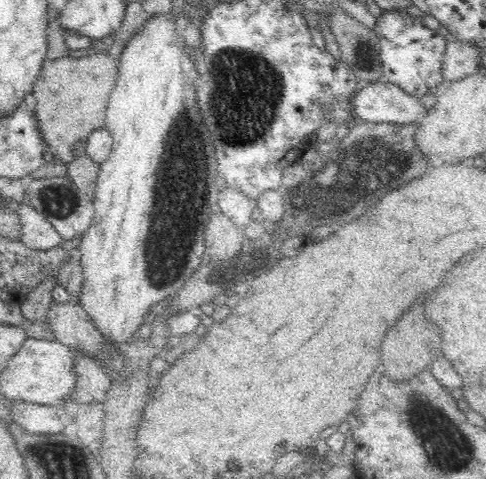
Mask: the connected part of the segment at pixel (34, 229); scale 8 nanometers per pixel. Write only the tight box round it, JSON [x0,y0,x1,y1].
[16,204,63,250]

